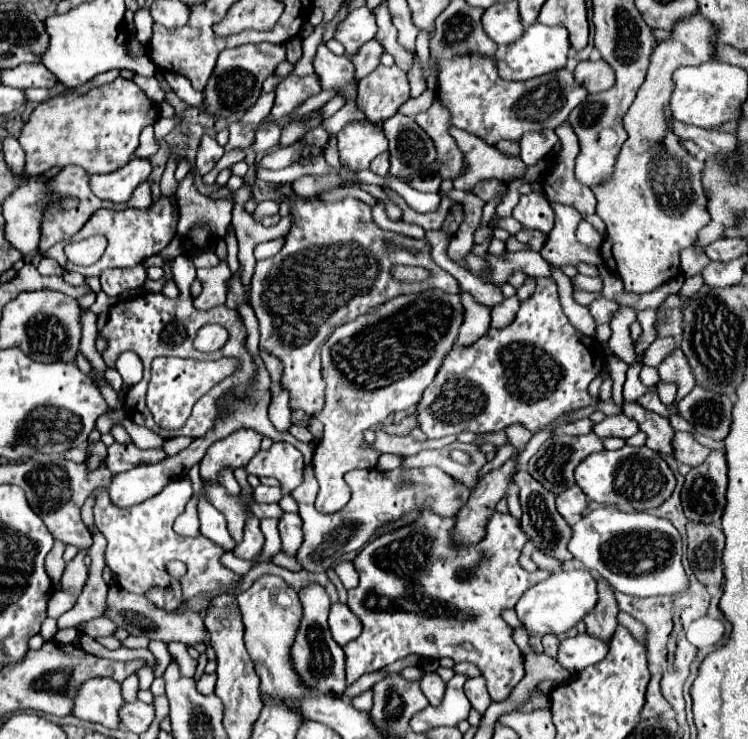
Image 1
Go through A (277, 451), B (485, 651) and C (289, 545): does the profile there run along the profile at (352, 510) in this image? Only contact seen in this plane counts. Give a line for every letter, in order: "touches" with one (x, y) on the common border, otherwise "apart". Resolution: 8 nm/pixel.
A: touches (301, 481)
B: touches (437, 514)
C: touches (302, 533)

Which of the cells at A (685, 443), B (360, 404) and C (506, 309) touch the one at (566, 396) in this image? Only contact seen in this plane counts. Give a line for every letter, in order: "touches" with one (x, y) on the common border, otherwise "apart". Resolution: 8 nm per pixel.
A: apart
B: touches (435, 376)
C: touches (508, 324)

